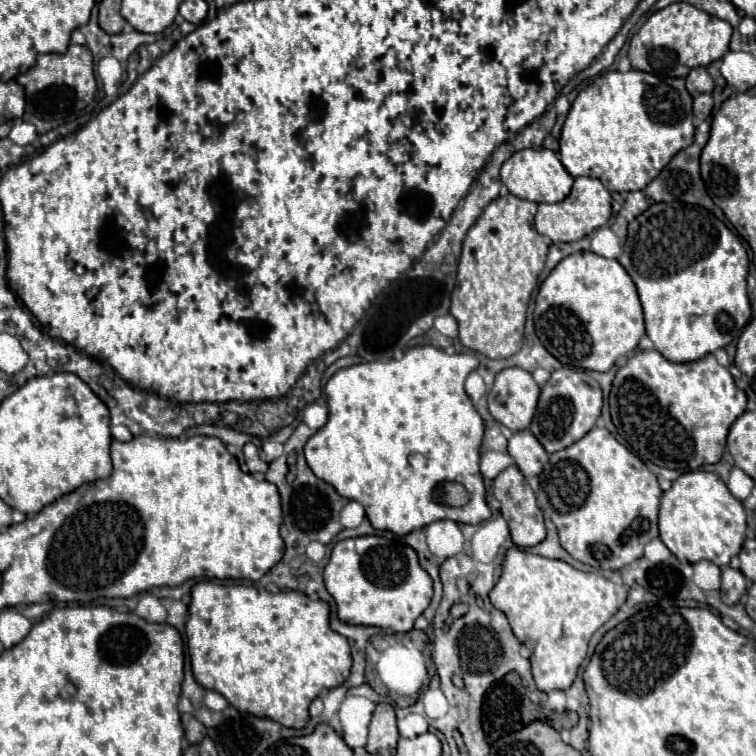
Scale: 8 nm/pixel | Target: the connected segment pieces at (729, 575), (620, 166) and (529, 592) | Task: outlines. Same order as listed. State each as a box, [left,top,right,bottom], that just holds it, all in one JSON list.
[[721,565,747,605],[561,71,695,191],[491,547,625,693]]

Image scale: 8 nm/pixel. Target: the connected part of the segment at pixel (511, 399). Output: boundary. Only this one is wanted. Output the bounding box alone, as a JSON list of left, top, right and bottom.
[489,367,541,431]

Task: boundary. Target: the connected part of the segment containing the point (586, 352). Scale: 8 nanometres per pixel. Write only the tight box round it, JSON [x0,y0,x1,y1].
[535,251,645,371]

